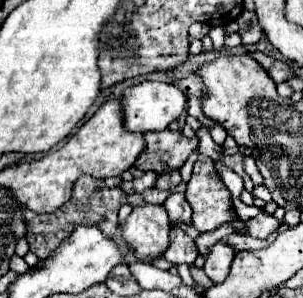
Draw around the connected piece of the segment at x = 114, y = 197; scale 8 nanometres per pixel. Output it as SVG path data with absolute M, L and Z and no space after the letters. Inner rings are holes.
M81 175L81 179L77 179L77 183L73 187L73 197L63 207L59 207L55 213L39 215L39 213L35 213L27 207L21 207L25 223L27 223L27 235L25 237L27 237L29 249L43 261L55 251L55 247L59 247L61 239L67 239L73 233L73 229L79 227L79 225L99 225L101 231L105 231L107 235L115 235L115 231L117 231L117 211L123 203L137 207L137 205L143 203L143 199L137 193L127 195L119 187L109 189L101 179L95 179L91 175Z

